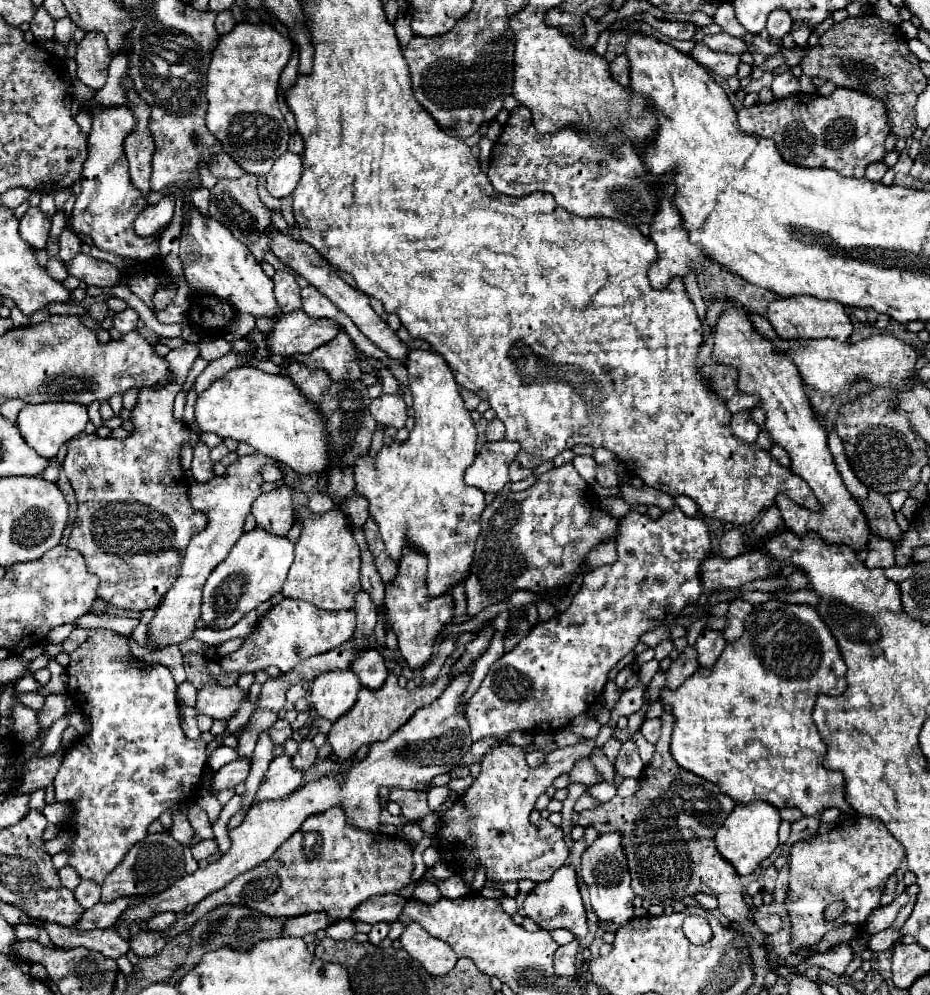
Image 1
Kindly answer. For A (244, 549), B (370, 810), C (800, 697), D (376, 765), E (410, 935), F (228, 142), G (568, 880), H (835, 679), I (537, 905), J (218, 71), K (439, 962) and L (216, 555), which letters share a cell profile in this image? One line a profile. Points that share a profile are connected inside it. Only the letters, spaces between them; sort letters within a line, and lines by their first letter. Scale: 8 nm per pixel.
A
B D
C H
E K
F J
G I
L

